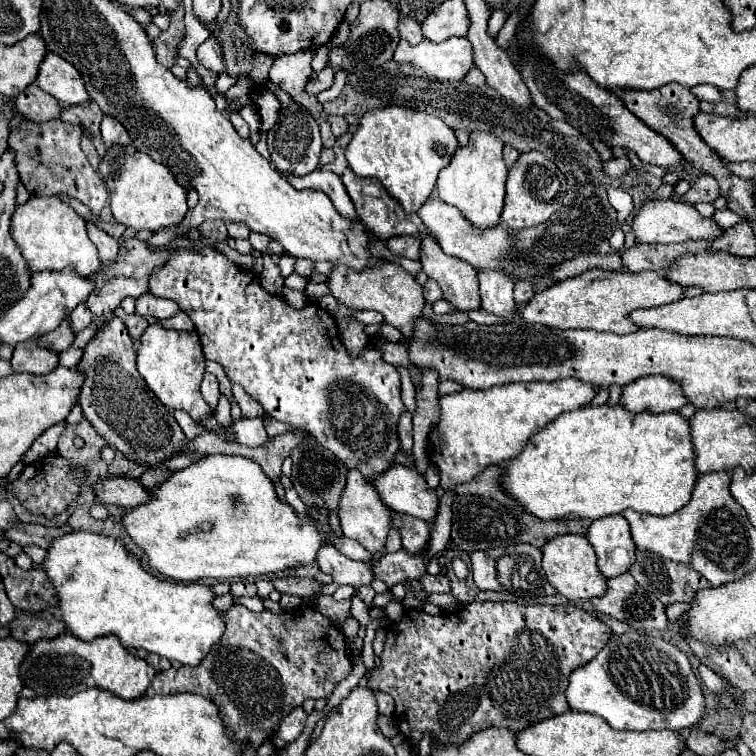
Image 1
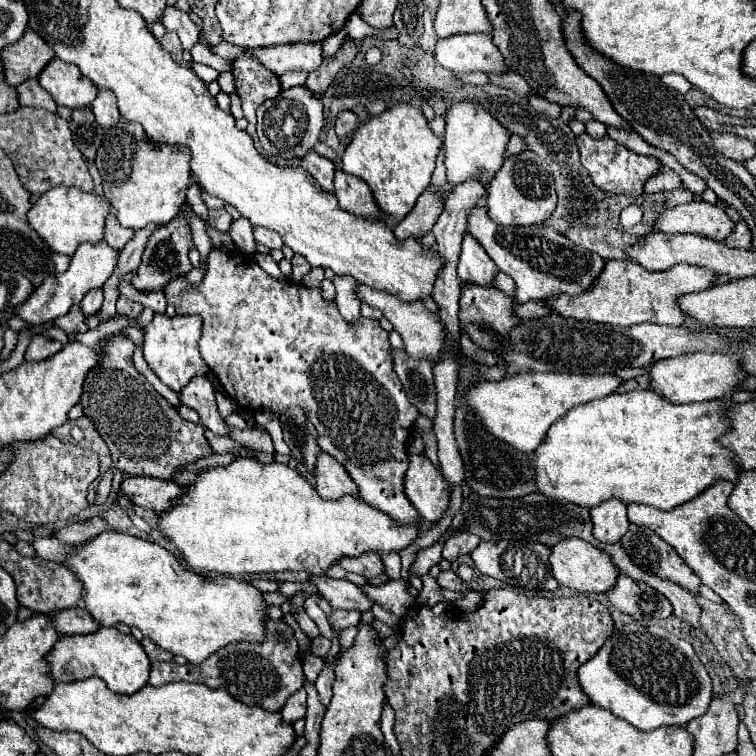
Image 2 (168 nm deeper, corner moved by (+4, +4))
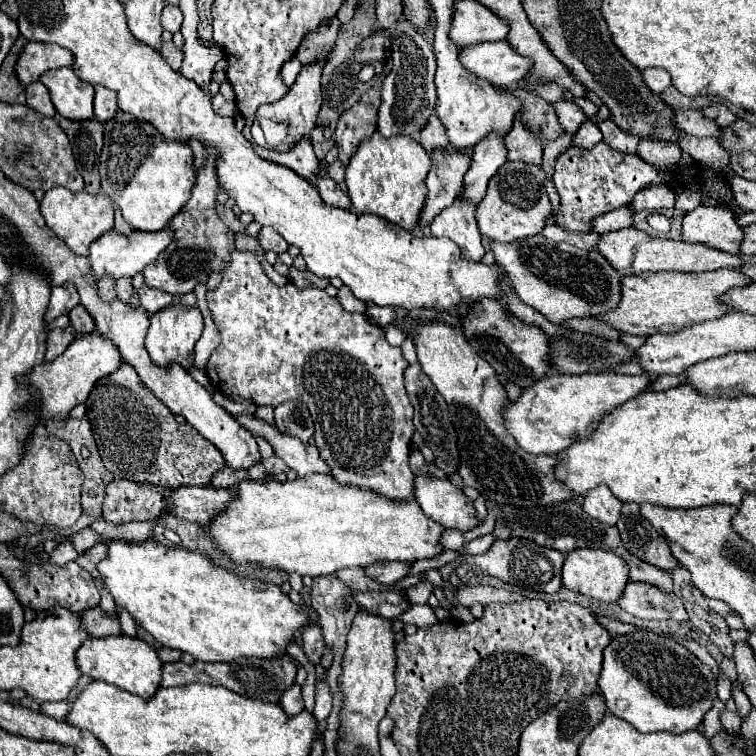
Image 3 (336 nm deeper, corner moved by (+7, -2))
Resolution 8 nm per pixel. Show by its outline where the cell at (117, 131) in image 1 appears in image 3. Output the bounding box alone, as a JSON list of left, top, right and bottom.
[95,86,117,122]

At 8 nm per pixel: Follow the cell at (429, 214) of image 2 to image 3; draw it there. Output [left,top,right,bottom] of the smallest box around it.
[417,150,469,230]

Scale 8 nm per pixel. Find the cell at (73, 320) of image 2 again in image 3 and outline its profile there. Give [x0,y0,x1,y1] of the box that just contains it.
[69,306,95,334]

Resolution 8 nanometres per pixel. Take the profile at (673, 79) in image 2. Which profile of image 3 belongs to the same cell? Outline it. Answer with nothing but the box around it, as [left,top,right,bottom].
[643,68,671,94]

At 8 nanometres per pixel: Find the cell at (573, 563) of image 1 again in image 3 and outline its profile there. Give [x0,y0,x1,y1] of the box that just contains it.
[561,548,629,602]

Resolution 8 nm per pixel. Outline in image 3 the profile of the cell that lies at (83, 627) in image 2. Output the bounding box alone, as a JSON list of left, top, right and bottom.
[81,606,121,638]

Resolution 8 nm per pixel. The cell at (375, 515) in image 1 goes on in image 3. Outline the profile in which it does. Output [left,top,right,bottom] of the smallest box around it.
[237,416,331,478]

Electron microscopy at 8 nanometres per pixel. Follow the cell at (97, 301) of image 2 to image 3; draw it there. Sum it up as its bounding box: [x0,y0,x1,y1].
[97,278,115,302]

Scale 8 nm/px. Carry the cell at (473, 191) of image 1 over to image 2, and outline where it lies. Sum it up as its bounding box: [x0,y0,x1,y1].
[444,100,510,186]

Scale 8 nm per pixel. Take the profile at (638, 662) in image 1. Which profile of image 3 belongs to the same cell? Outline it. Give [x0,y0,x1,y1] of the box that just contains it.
[597,630,715,734]

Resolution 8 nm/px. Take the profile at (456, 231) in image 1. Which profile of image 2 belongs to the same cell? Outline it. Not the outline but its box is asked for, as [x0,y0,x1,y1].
[468,206,606,304]

